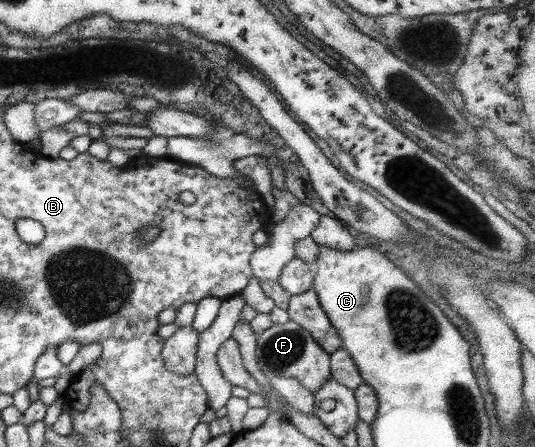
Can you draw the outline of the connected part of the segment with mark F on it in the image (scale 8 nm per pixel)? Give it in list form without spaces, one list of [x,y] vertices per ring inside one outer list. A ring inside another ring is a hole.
[[[293,321],[282,325],[271,325],[257,336],[255,356],[257,368],[266,377],[291,377],[314,394],[324,381],[331,379],[329,370],[329,354],[312,339],[312,336]]]

